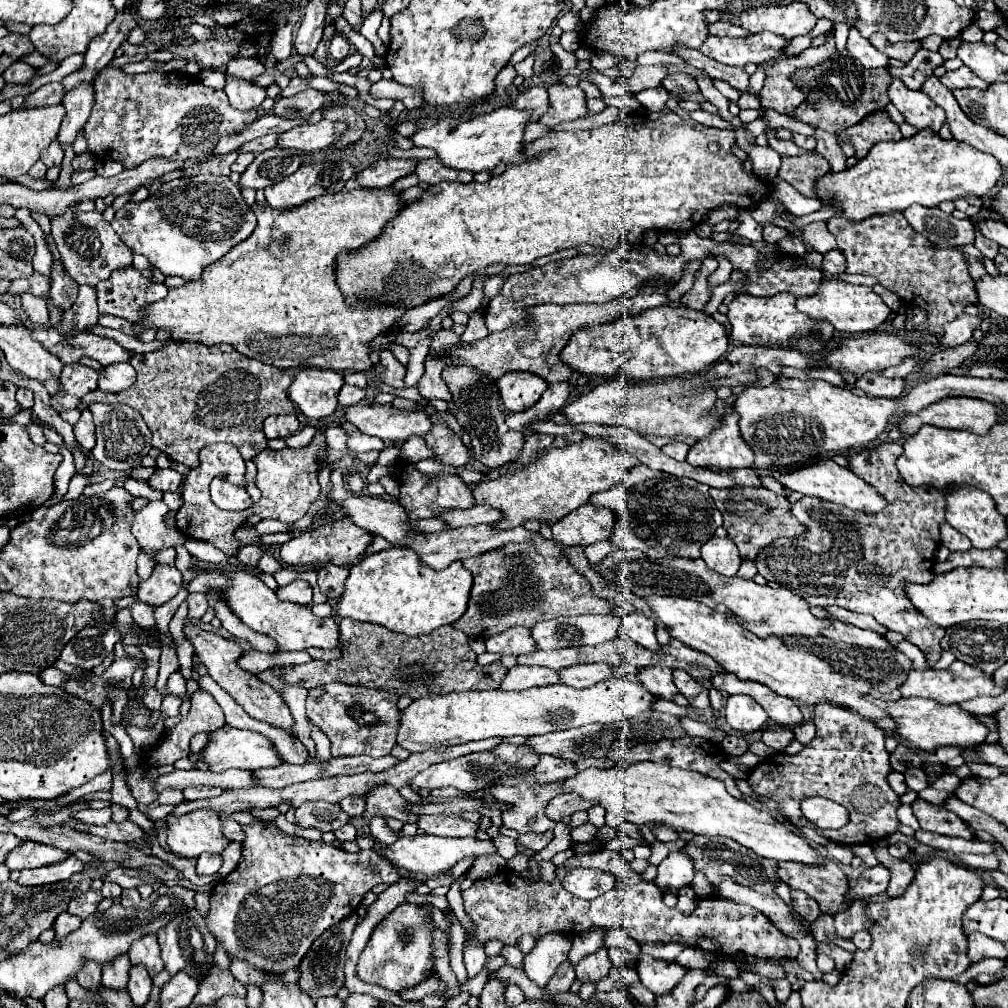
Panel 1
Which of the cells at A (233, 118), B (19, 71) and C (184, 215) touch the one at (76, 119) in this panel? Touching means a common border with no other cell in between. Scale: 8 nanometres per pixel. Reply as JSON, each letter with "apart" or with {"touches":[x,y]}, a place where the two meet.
{"A":{"touches":[91,108]},"B":"apart","C":"apart"}

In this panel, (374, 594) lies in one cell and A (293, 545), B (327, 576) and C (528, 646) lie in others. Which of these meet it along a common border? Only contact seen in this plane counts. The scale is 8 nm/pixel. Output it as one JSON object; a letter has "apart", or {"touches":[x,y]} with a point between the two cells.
{"A":{"touches":[358,562]},"B":{"touches":[344,583]},"C":"apart"}

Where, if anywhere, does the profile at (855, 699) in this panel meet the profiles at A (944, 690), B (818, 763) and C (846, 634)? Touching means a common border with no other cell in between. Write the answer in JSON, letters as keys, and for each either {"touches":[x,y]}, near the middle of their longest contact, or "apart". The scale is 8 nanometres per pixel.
{"A":{"touches":[902,682]},"B":{"touches":[862,716]},"C":{"touches":[856,644]}}

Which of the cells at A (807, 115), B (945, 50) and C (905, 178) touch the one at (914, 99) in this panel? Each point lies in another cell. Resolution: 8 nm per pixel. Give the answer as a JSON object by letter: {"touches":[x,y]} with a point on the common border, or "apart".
{"A":{"touches":[887,89]},"B":"apart","C":{"touches":[929,128]}}

